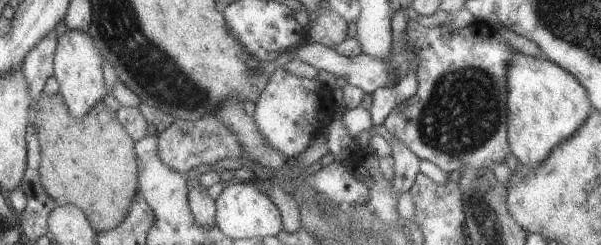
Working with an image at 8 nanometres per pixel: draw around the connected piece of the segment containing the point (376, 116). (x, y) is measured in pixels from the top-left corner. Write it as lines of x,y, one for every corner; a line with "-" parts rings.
411,69
394,87
379,87
373,92
373,103
369,109
373,126
384,123
395,107
417,92
418,82
415,69

